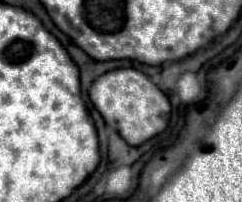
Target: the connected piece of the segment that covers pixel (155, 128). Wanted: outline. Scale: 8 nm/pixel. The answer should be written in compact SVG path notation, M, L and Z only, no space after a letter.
M118 68L98 76L90 88L90 100L102 114L104 122L118 130L120 136L132 146L138 146L164 132L168 114L172 110L168 96L158 86L154 86L146 74L134 68Z

